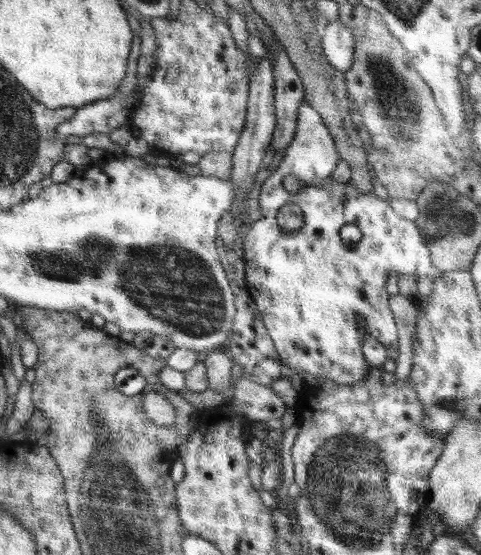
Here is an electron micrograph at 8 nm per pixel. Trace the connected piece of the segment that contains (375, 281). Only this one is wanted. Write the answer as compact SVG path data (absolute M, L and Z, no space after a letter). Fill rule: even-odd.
M302 103L297 108L296 128L283 157L269 173L272 176L296 176L306 185L295 193L287 191L281 182L261 186L259 210L263 217L251 223L249 232L239 243L247 289L251 291L252 300L257 305L281 364L291 367L299 376L308 372L315 378L323 377L335 383L353 385L361 381L367 367L371 367L362 351L367 336L375 338L385 348L389 345L399 348L394 316L390 310L391 296L386 288L390 273L395 272L397 276L412 275L415 278L427 276L433 280L442 276L442 271L433 266L429 248L414 221L399 216L387 200L377 197L373 192L361 194L350 183L330 182L329 178L339 164L340 156L321 116L308 103ZM289 202L301 207L304 219L304 225L293 232L285 232L276 219L279 208ZM345 224L355 224L362 232L356 248L348 248L341 240L339 232Z

